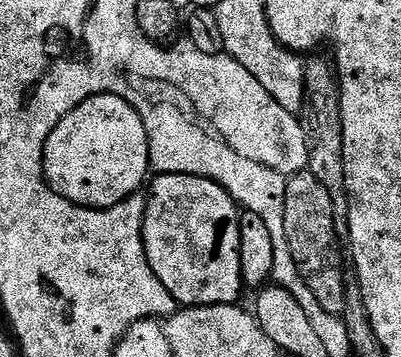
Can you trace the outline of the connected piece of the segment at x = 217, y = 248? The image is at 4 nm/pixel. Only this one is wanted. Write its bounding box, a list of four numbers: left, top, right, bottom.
[143,174,243,307]

